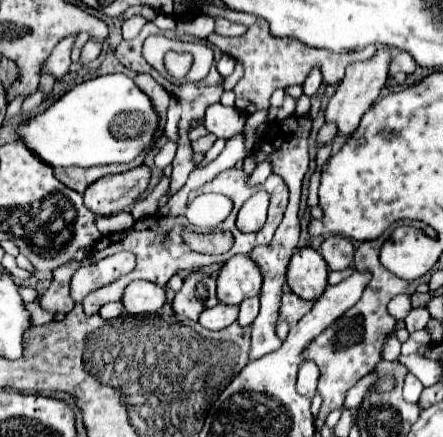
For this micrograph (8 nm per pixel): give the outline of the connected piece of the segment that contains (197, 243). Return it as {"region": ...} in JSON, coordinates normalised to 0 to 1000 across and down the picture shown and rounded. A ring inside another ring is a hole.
{"region":[[[418,526],[413,549],[431,558],[440,577],[458,577],[458,581],[503,581],[526,563],[526,540],[499,526],[476,526],[463,535],[440,535],[440,531]]]}

